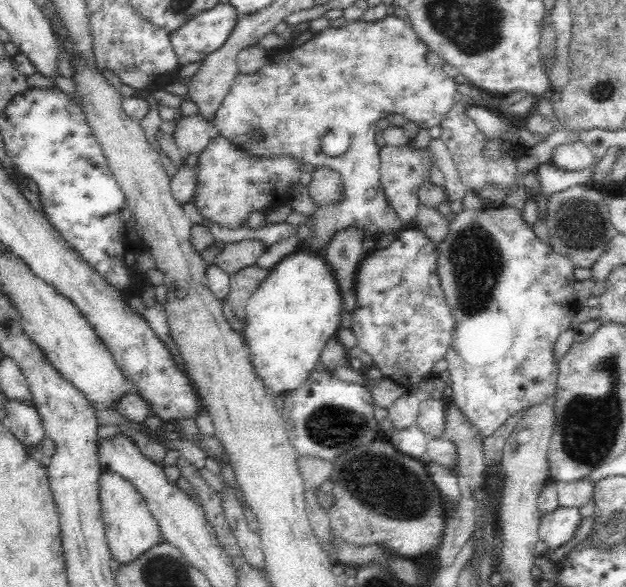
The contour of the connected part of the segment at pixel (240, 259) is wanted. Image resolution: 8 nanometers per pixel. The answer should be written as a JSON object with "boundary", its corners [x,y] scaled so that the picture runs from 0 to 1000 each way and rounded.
{"boundary":[[[385,409],[358,416],[339,450],[358,465],[374,467],[396,453],[409,450],[409,441],[425,426],[425,416],[417,409]]]}

